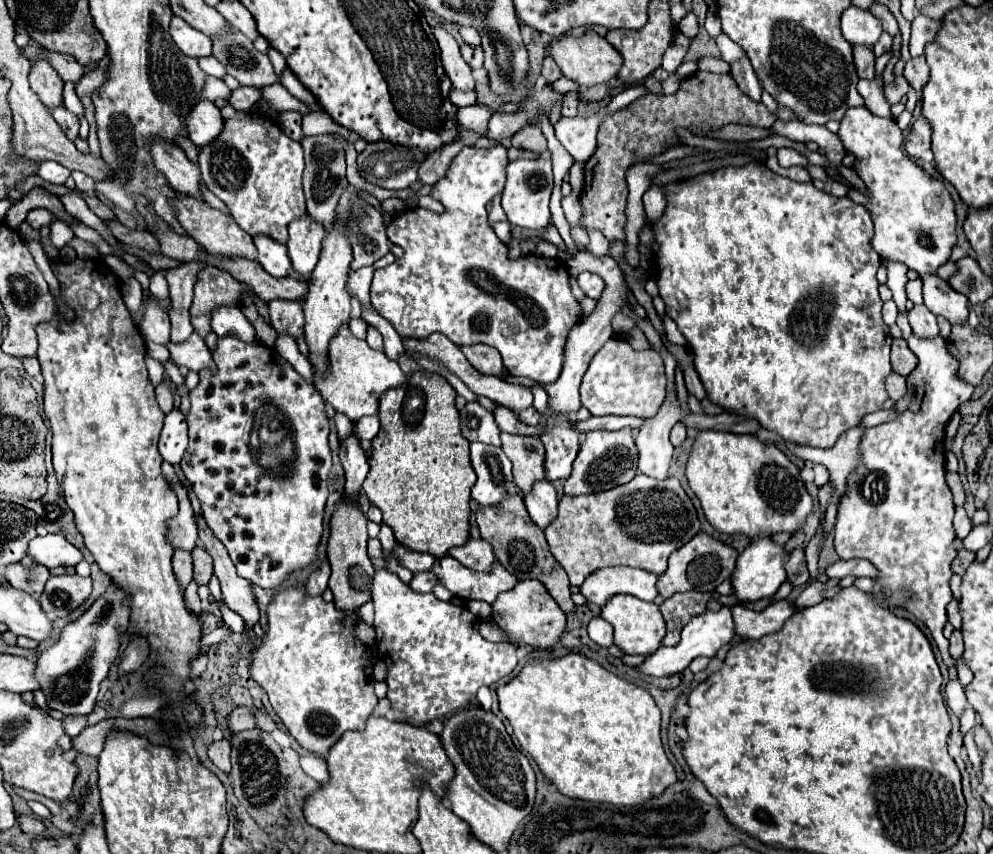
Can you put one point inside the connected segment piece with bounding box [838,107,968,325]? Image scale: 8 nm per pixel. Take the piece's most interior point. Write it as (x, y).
(914, 223)

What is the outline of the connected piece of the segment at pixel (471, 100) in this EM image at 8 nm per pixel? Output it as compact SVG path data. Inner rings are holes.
M452 91L450 93L450 101L458 107L466 107L466 105L474 105L476 103L476 91Z

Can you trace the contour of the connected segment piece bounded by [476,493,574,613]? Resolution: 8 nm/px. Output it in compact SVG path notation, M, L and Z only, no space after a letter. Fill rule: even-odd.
M508 493L500 505L494 507L480 507L476 511L476 523L480 529L482 539L486 539L494 547L496 559L514 573L520 581L524 579L538 579L544 583L548 593L554 597L554 601L560 605L564 613L574 611L574 603L570 599L570 583L568 575L564 573L564 567L552 557L544 531L528 517L528 511L524 507L520 493Z

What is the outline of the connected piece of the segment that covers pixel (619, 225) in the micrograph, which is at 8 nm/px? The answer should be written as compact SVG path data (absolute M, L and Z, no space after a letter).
M696 71L688 77L676 95L644 95L632 101L628 107L620 109L612 117L604 119L598 131L598 149L586 163L586 179L582 191L584 207L584 229L598 229L608 241L624 239L626 223L626 197L628 187L624 181L626 169L642 161L644 157L654 157L664 151L664 147L678 145L680 139L674 135L676 127L688 127L692 133L702 133L708 129L718 129L728 123L752 125L752 127L770 128L776 117L762 105L744 95L732 75L716 75Z

